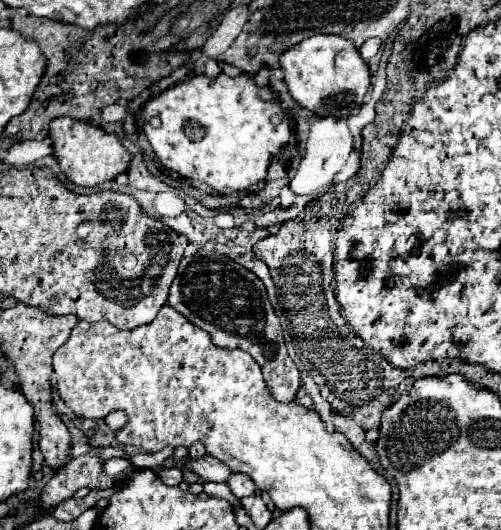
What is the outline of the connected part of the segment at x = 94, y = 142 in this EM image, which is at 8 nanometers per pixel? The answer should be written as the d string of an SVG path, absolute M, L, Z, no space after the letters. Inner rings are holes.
M62 116L62 118L56 118L50 122L48 136L52 140L54 158L58 160L66 180L74 186L92 188L106 180L114 180L118 174L122 174L128 168L130 154L124 150L124 146L120 144L120 140L114 134L104 132L100 126Z

